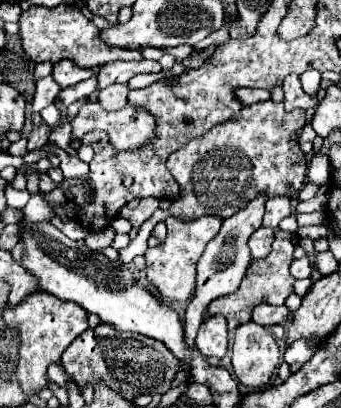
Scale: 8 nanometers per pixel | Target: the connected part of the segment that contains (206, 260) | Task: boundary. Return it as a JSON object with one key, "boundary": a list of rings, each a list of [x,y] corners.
{"boundary":[[[259,194],[255,200],[251,200],[251,204],[247,204],[243,210],[235,212],[235,216],[225,218],[217,236],[207,244],[207,248],[205,248],[199,264],[197,264],[197,288],[195,288],[193,300],[189,302],[187,312],[185,312],[185,336],[187,336],[189,348],[195,346],[195,332],[199,330],[199,324],[203,322],[203,318],[207,314],[205,312],[207,306],[215,298],[231,294],[239,288],[239,284],[241,284],[241,280],[247,272],[247,266],[251,262],[247,240],[261,226],[261,220],[263,220],[263,214],[265,214],[265,202],[267,202],[267,196]]]}

